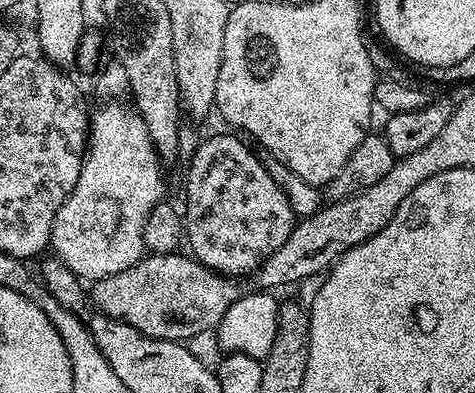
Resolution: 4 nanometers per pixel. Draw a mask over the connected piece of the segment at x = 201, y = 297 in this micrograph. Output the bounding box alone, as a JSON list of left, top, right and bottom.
[89,253,241,342]

